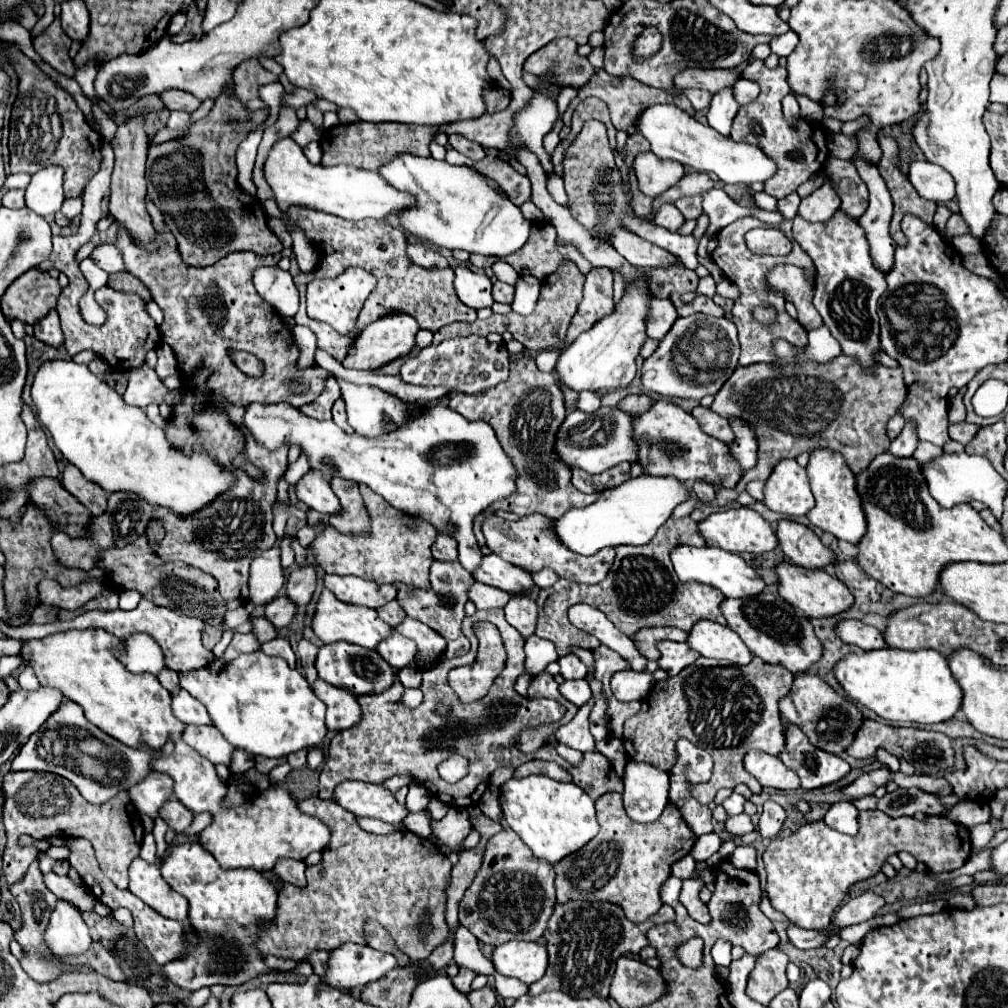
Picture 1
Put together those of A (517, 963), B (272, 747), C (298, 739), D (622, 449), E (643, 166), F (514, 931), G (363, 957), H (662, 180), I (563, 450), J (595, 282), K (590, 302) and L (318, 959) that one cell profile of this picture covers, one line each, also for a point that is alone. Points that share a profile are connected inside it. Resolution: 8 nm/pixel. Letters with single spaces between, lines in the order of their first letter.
A
B C
D I
E H
F
G
J K
L

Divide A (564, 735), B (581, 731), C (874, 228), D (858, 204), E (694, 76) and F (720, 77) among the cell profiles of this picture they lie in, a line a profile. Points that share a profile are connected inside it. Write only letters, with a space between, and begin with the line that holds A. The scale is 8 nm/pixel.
A B
C
D
E F

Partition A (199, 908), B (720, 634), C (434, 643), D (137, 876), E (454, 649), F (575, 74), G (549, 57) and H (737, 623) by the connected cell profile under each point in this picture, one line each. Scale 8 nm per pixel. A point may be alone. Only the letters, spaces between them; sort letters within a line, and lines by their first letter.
A
B
C
D
E
F G
H

